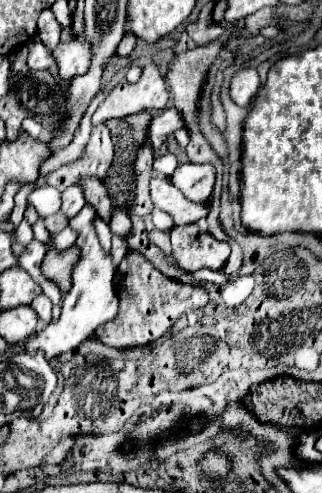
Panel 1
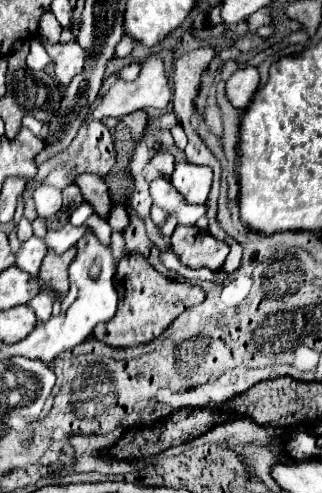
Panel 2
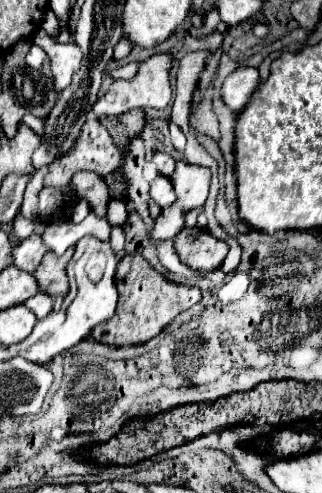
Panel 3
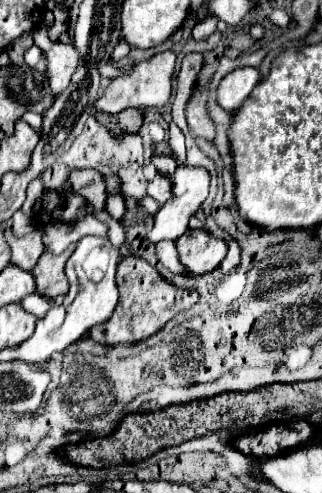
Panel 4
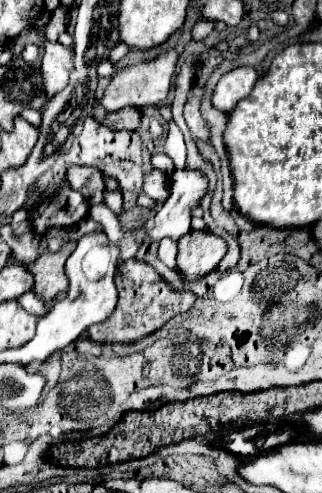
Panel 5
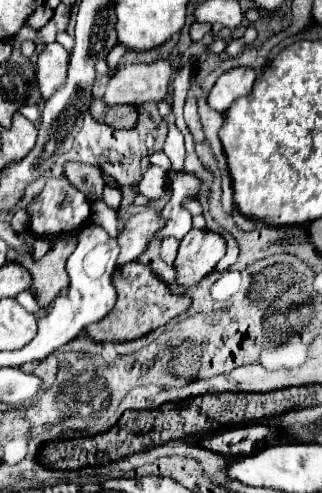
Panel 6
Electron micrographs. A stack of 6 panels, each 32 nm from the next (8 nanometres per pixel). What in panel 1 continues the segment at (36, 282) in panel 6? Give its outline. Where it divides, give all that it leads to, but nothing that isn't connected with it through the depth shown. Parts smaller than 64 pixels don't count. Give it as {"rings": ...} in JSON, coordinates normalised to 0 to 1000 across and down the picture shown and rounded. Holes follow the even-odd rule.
{"rings":[[[236,499],[199,507],[199,511],[180,511],[180,507],[149,507],[137,527],[130,527],[130,556],[137,564],[161,568],[193,596],[205,596],[224,580],[217,572],[217,552],[224,552],[224,535],[236,535],[248,519],[248,507]]]}

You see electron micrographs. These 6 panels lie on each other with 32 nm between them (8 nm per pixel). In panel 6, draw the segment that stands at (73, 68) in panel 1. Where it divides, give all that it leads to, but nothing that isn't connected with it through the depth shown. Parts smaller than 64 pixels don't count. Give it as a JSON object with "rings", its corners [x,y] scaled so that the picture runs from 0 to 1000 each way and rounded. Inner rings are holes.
{"rings":[[[180,85],[143,89],[137,101],[124,101],[106,130],[106,154],[137,203],[149,203],[149,195],[161,195],[161,187],[186,170],[199,170],[199,154],[211,146],[211,122],[217,105],[199,101]]]}

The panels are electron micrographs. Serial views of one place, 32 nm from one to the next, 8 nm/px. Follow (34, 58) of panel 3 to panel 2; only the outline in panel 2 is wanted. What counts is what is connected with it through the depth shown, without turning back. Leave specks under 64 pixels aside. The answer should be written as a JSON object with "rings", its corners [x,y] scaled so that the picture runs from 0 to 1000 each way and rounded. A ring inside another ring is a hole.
{"rings":[[[112,81],[93,85],[93,110],[87,110],[87,118],[81,118],[81,130],[87,130],[93,138],[106,138],[106,142],[137,142],[137,134],[155,130],[137,93],[118,89]]]}

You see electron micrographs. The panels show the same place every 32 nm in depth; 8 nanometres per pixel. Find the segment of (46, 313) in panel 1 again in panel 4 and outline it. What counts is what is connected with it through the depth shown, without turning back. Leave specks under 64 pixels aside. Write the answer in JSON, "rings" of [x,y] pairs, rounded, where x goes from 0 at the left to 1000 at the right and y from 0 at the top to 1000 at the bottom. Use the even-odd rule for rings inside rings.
{"rings":[[[87,596],[87,600],[75,600],[75,604],[62,609],[62,617],[68,617],[93,637],[106,637],[106,641],[118,641],[118,645],[130,645],[130,641],[155,629],[155,609],[137,609],[137,604],[118,600],[118,596]]]}

